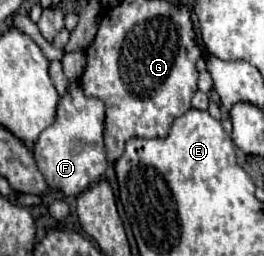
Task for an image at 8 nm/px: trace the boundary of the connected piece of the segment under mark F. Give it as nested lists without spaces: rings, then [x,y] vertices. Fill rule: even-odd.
[[[71,82],[67,92],[59,98],[55,122],[45,128],[33,146],[35,162],[45,182],[53,190],[61,190],[67,196],[79,196],[93,182],[99,182],[109,168],[103,130],[105,130],[105,102],[83,92],[79,82]]]

